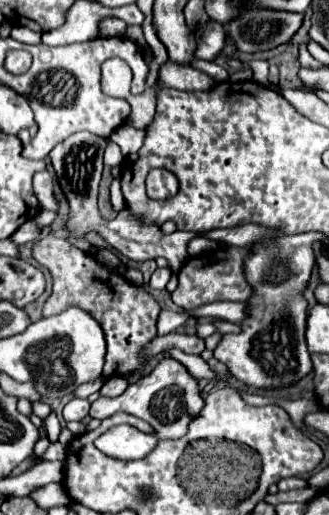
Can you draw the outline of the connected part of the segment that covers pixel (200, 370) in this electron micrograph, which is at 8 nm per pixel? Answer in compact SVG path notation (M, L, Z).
M171 348L169 354L175 356L183 366L187 366L187 370L191 372L191 376L195 376L195 378L205 378L205 380L219 380L219 378L221 378L219 374L215 374L215 372L207 366L207 362L205 362L201 356L187 356L185 352L175 350L175 348Z

